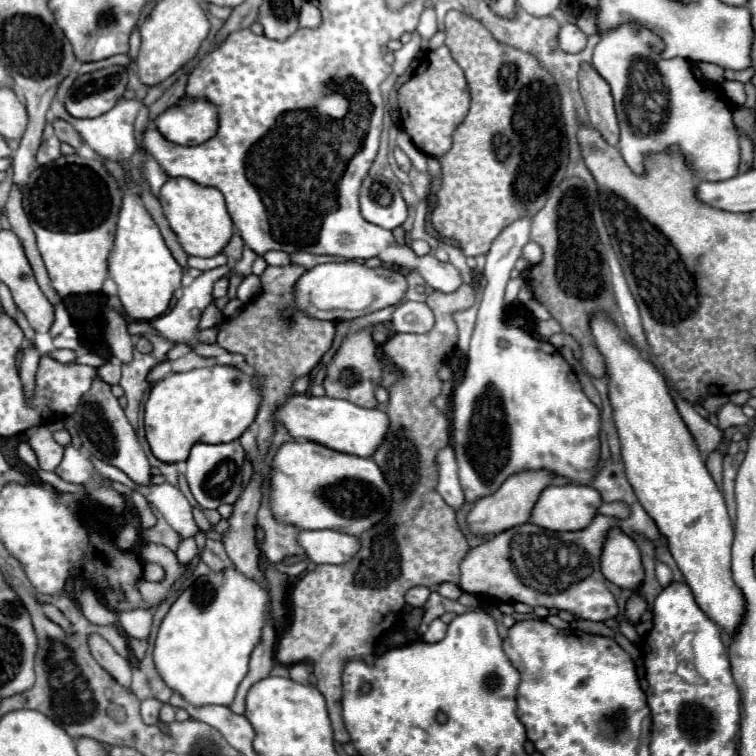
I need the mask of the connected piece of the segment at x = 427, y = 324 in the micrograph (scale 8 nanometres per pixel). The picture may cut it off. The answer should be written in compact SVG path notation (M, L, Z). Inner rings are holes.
M402 302L394 316L392 324L396 332L412 332L412 334L426 334L434 326L432 310L424 302Z

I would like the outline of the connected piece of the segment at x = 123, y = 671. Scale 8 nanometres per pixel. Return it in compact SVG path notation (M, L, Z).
M90 634L88 636L88 646L90 646L90 652L96 658L96 662L108 674L112 674L112 678L116 678L116 682L120 682L120 686L130 688L132 670L130 670L128 660L122 658L122 656L118 656L116 650L100 634Z

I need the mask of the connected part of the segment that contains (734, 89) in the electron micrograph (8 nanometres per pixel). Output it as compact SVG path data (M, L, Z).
M738 82L728 84L728 88L724 86L724 94L726 94L726 98L728 98L730 104L736 106L736 108L740 108L740 106L746 104L746 94L744 94L744 88L740 88L740 86L742 86L742 84L738 84Z

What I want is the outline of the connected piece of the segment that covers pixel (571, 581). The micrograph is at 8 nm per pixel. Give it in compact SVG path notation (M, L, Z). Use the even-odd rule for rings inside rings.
M598 514L596 520L578 532L552 532L532 522L496 534L486 544L470 550L460 564L460 588L470 594L486 594L500 602L524 602L568 610L576 618L604 622L618 614L618 604L600 574L600 546L604 534L616 520Z

